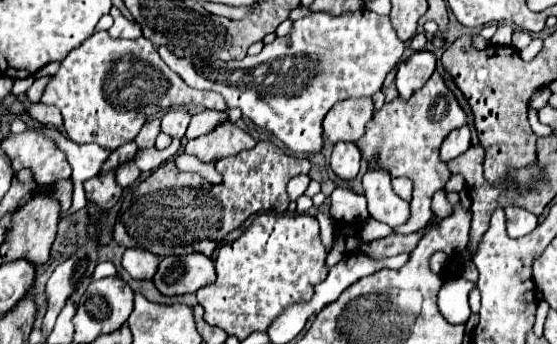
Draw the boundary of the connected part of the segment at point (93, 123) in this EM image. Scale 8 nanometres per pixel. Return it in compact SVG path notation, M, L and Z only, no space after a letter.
M97 31L79 49L67 55L47 83L39 103L55 105L61 111L63 129L73 143L97 143L111 151L137 137L147 121L147 105L149 109L179 105L199 105L213 111L229 109L225 99L215 91L193 89L175 75L149 39L111 39L107 31Z

